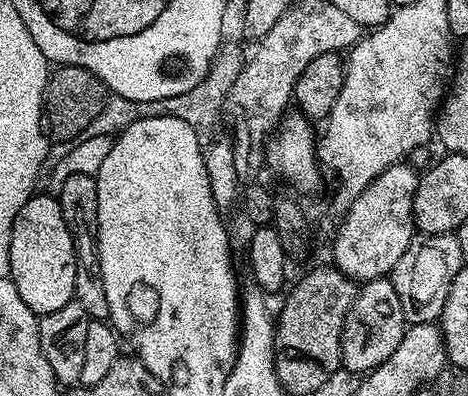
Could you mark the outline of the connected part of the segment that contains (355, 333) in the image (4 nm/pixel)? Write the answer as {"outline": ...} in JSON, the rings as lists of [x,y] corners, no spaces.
{"outline":[[[377,277],[359,288],[358,298],[352,303],[342,328],[342,369],[345,372],[365,375],[380,363],[384,363],[400,347],[407,331],[404,311],[400,311],[400,299],[389,277]]]}

